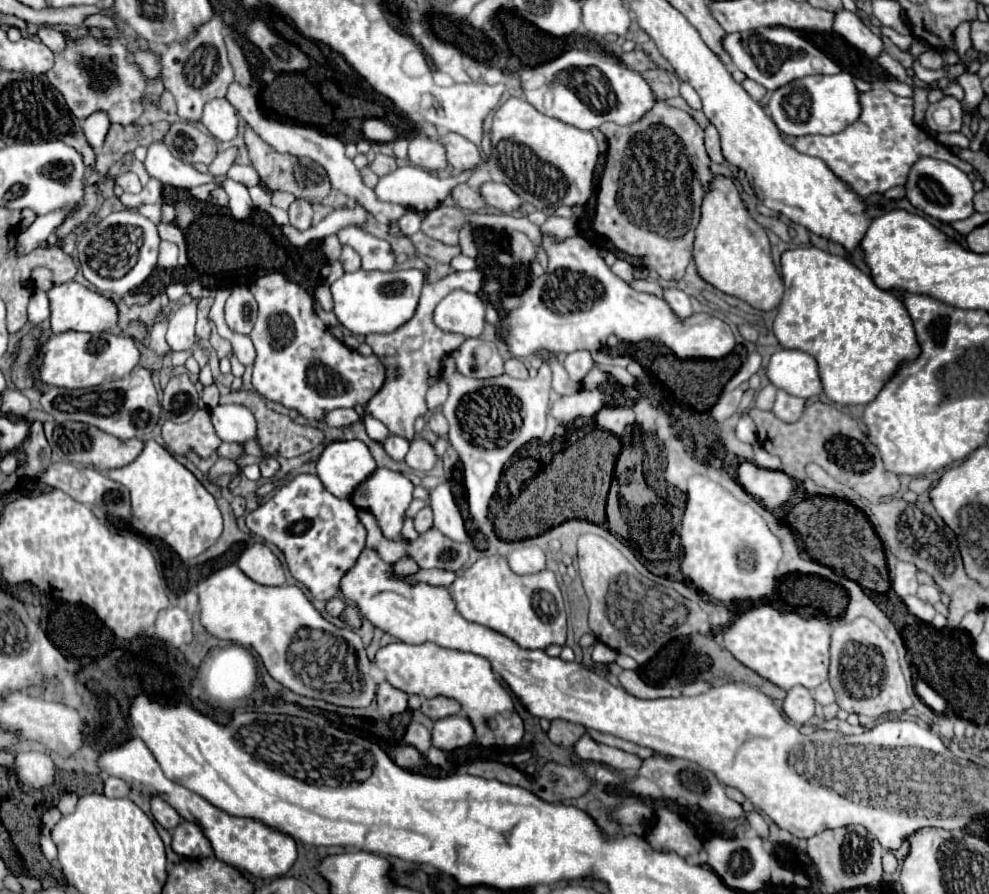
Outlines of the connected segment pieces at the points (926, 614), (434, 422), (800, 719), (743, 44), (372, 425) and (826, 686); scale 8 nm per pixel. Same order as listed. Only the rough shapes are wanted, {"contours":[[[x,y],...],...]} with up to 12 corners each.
{"contours":[[[905,596],[903,602],[913,616],[923,622],[933,620],[935,608],[917,596]],[[441,412],[429,418],[429,428],[437,436],[447,436],[447,418]],[[803,686],[791,688],[783,712],[797,726],[815,714],[815,700]],[[799,32],[727,34],[733,64],[767,90],[839,66]],[[365,418],[365,428],[371,440],[385,442],[389,430],[373,418]],[[823,682],[813,694],[821,706],[835,700],[829,682]]]}

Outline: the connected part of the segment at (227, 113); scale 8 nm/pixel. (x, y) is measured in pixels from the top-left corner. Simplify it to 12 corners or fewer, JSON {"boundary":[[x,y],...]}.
{"boundary":[[225,98],[205,104],[201,124],[223,142],[239,134]]}

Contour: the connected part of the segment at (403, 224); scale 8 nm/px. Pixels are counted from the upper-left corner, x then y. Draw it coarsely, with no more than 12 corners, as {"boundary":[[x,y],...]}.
{"boundary":[[407,210],[397,224],[405,236],[419,232],[421,216]]}

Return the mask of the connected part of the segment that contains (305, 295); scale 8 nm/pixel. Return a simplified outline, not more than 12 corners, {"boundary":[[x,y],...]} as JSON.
{"boundary":[[257,278],[249,334],[263,398],[321,420],[365,406],[377,356],[339,342],[311,294]]}

